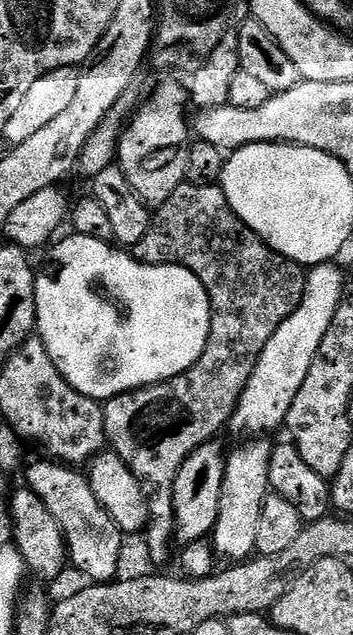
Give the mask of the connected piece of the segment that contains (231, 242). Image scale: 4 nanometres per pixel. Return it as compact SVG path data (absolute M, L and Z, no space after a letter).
M185 183L181 187L177 187L177 191L173 191L173 195L169 195L169 199L165 199L165 203L154 210L149 231L145 231L145 239L141 239L141 243L133 246L133 256L146 265L180 265L189 271L193 271L193 275L197 275L197 279L201 279L201 283L207 289L207 294L211 300L211 334L209 335L207 346L201 355L201 359L197 359L197 363L193 367L189 367L181 375L170 377L168 381L161 381L157 385L147 385L143 389L134 389L128 393L117 395L103 405L107 445L129 467L129 471L133 471L133 475L141 483L141 491L145 495L145 503L149 507L149 519L147 520L145 530L145 538L147 537L147 557L153 564L163 565L170 559L171 545L173 546L173 542L175 541L173 487L175 486L177 475L181 471L181 463L185 463L185 459L189 459L189 455L193 450L201 447L207 441L216 440L220 436L218 433L222 429L226 430L230 426L231 416L235 413L235 408L239 406L241 395L245 391L245 387L257 367L257 359L261 355L261 351L265 351L265 343L269 343L269 339L273 339L273 331L277 331L277 327L281 327L281 323L285 323L285 319L289 319L289 315L293 315L293 311L297 311L297 307L305 295L307 273L305 272L304 266L298 265L296 261L290 261L287 257L282 257L280 253L270 249L256 235L229 207L229 199L225 199L223 190L219 185L189 185Z

